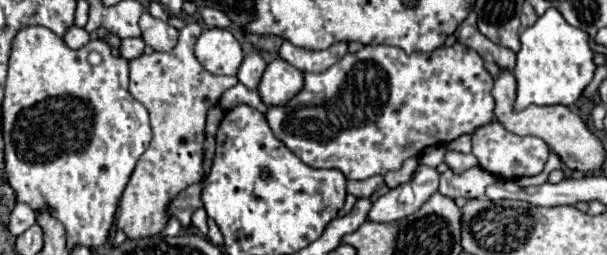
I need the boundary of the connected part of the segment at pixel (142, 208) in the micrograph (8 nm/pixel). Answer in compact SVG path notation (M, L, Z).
M188 22L178 36L178 46L166 54L152 52L130 60L130 94L148 110L152 142L140 156L136 170L120 198L116 228L128 238L156 236L168 222L168 204L184 188L202 180L206 114L218 104L224 90L238 84L236 76L214 76L206 72L194 56L194 44L202 28Z

